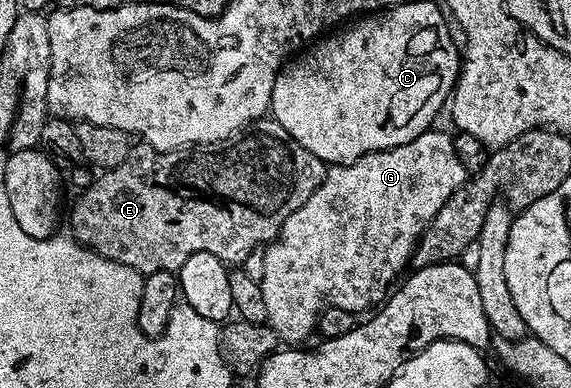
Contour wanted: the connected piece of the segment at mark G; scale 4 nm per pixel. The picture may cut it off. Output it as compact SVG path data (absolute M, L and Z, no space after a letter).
M426 130L418 137L414 137L414 141L406 141L406 145L398 145L385 151L371 151L369 155L364 155L353 163L341 163L339 165L329 166L322 185L318 185L318 189L314 189L314 193L310 193L310 201L306 201L306 205L302 205L302 209L290 213L290 217L280 226L280 234L263 248L262 277L259 281L260 288L262 289L262 298L266 301L266 313L268 314L267 326L274 329L277 340L281 344L303 344L300 342L315 329L316 322L320 319L320 314L327 307L333 307L336 311L365 310L364 312L367 312L369 309L383 304L384 300L388 298L390 292L393 290L394 284L401 278L400 270L404 266L406 268L409 266L412 251L420 239L420 234L434 220L435 214L442 209L442 205L446 204L447 198L469 178L466 169L462 169L462 161L458 161L458 156L454 153L452 135L449 132L446 133L436 130Z

